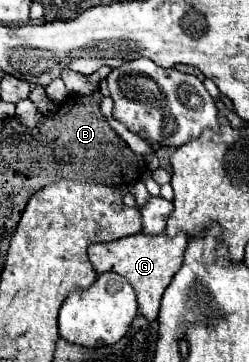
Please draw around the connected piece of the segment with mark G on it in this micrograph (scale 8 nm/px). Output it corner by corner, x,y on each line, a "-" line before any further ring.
134,234
126,236
114,242
104,242
104,244
90,244
88,248
88,258
90,264
94,266
96,276
102,276
106,272
116,272
124,276
130,286
136,292
138,298
138,312
146,316
146,320
156,320
158,310
160,310
160,298
164,290
168,288
172,276
180,270
182,260
184,260
184,250
188,246
188,236
178,234
174,238
168,238
166,234
156,234
156,236
146,236
146,234

